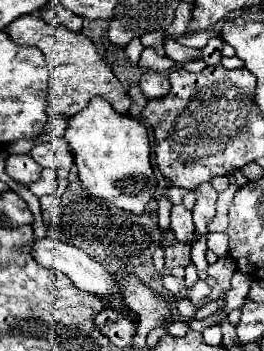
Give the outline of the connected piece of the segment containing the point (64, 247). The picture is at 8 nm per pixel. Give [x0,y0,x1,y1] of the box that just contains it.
[29,237,123,309]

